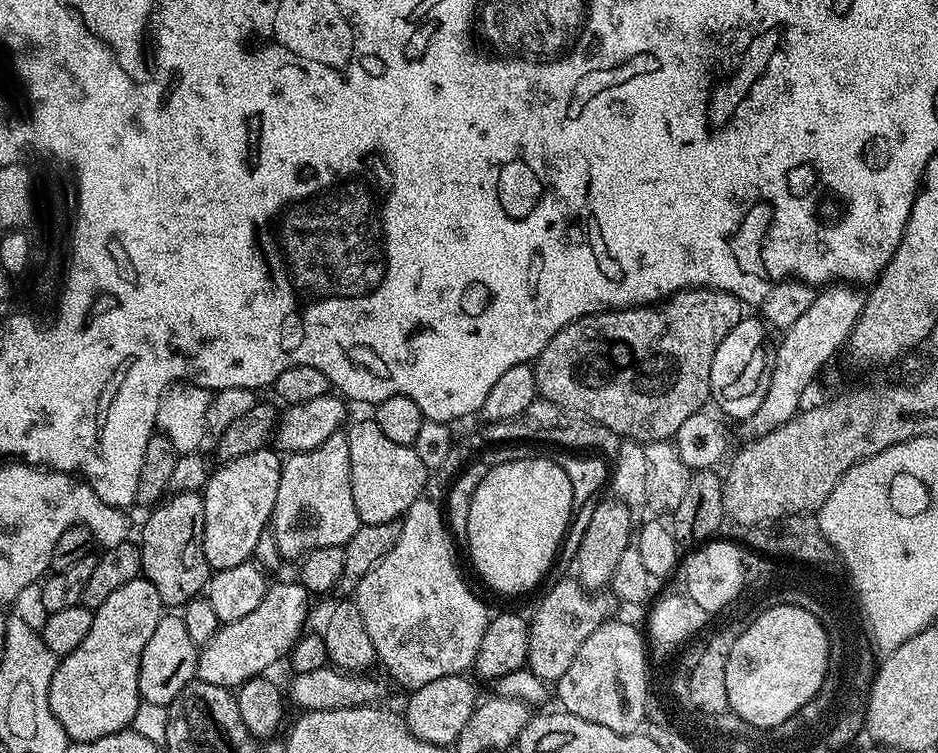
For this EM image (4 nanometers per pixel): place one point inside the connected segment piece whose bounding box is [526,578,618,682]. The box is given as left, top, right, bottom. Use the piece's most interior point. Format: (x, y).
(566, 616)

